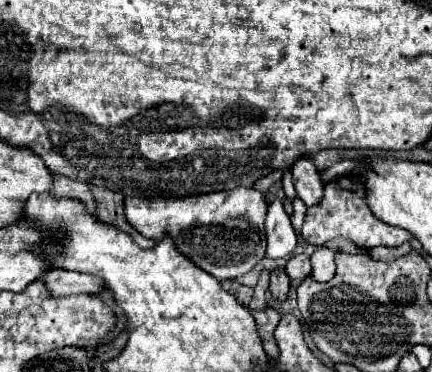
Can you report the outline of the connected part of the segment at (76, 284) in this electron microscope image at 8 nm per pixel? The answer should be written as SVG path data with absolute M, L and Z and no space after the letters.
M51 269L45 273L47 289L53 293L53 297L65 297L65 295L77 295L77 293L101 293L105 289L101 277L67 271L67 269Z

